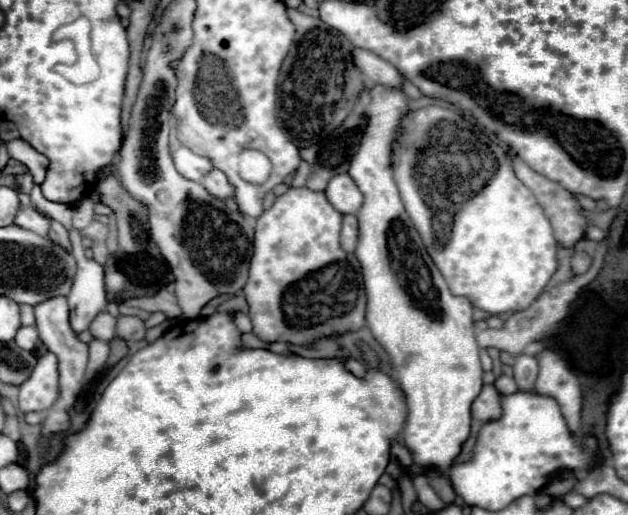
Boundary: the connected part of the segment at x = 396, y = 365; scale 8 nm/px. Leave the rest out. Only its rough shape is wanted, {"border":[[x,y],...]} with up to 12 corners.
{"border":[[371,87],[365,319],[405,395],[413,461],[449,469],[483,387],[449,291],[391,175],[403,91]]}

